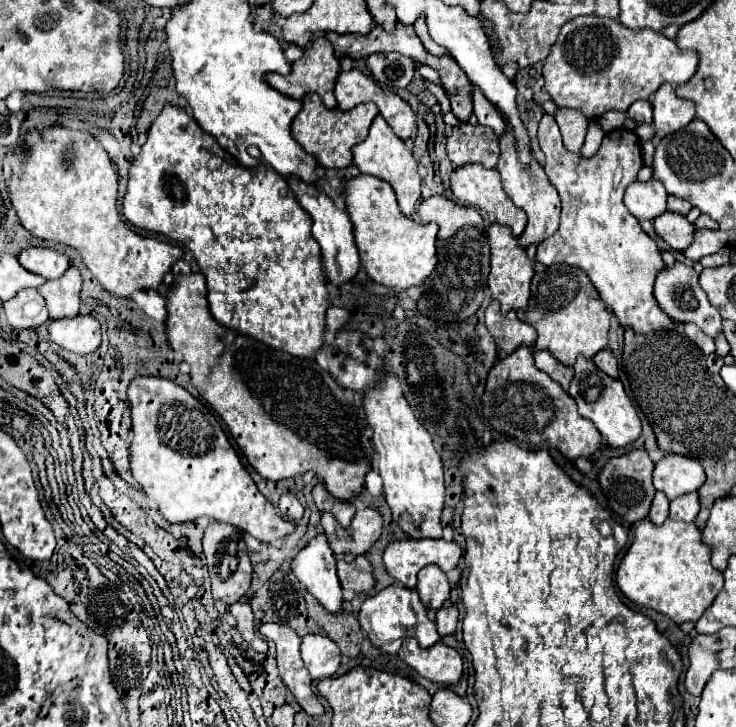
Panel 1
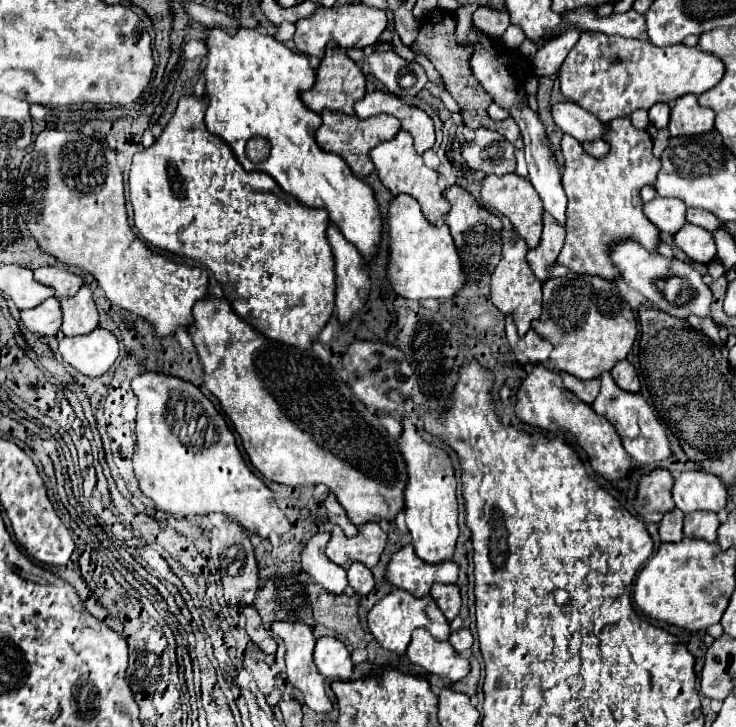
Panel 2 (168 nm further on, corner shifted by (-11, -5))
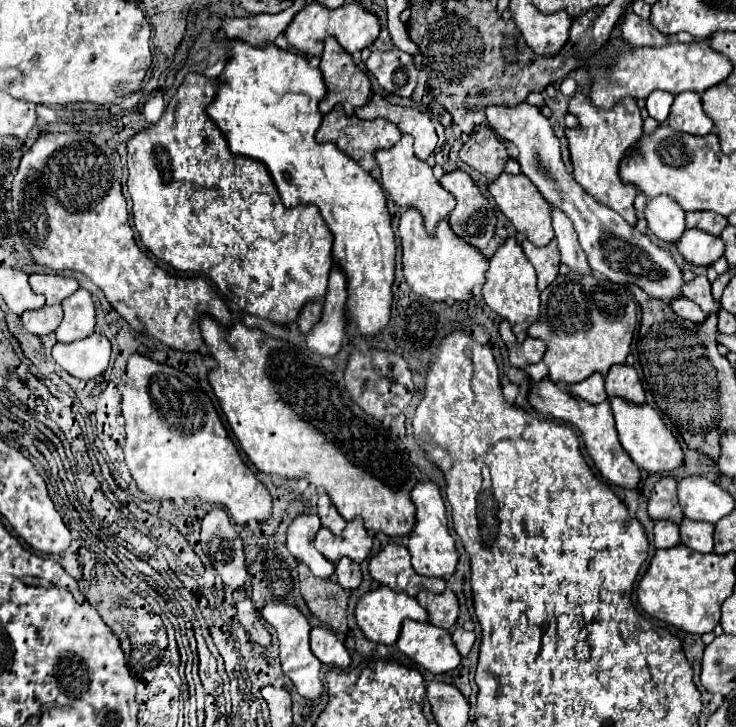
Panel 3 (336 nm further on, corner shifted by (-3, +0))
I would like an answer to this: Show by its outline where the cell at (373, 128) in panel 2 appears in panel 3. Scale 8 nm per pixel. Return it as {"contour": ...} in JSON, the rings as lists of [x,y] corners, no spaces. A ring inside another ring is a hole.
{"contour":[[[335,107],[331,113],[327,113],[323,117],[323,123],[321,127],[317,129],[317,141],[333,141],[339,149],[343,149],[351,159],[355,159],[365,171],[371,171],[373,167],[377,167],[377,161],[375,161],[375,151],[379,149],[389,149],[393,147],[399,139],[401,139],[401,131],[387,123],[381,121],[381,119],[375,119],[375,121],[361,121],[359,117],[347,117],[343,107]]]}

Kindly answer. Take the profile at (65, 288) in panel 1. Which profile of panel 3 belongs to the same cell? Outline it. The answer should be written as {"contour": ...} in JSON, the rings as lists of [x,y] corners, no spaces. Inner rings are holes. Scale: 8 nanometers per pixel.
{"contour":[[[85,289],[75,291],[75,295],[67,297],[63,301],[65,317],[61,325],[57,327],[55,335],[61,343],[73,343],[79,339],[85,339],[95,329],[95,305],[91,299],[91,293]]]}

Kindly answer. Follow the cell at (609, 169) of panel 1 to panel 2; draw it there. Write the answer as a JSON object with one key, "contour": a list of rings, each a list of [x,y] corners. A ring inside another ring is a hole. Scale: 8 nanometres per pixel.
{"contour":[[[629,116],[611,120],[609,128],[605,140],[611,144],[611,152],[601,160],[589,156],[575,138],[567,134],[561,138],[561,152],[565,158],[561,178],[569,204],[565,214],[567,238],[557,256],[557,264],[571,272],[617,280],[621,274],[611,262],[611,250],[619,240],[635,240],[649,252],[657,252],[659,230],[643,214],[639,190],[645,184],[655,182],[657,172],[661,170],[661,160],[651,154],[651,136],[645,130],[633,128]]]}

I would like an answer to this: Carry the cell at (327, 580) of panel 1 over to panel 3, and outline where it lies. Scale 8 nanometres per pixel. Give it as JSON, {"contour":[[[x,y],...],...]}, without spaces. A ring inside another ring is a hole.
{"contour":[[[313,513],[297,515],[287,527],[285,545],[299,561],[303,561],[311,569],[313,575],[327,579],[327,577],[333,575],[335,567],[313,545],[315,535],[317,535],[319,529],[321,529],[321,523],[319,523],[317,515],[313,515]]]}

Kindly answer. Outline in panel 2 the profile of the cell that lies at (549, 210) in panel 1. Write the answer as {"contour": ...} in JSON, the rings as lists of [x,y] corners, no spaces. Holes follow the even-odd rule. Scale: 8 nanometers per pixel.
{"contour":[[[543,212],[543,236],[537,248],[531,248],[527,252],[527,262],[533,268],[535,276],[545,282],[547,280],[547,268],[555,264],[555,258],[565,242],[565,226],[559,224],[549,212]]]}

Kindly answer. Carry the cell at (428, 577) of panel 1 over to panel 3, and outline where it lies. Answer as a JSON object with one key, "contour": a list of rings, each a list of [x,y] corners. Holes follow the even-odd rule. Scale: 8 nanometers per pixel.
{"contour":[[[445,589],[441,595],[421,591],[417,595],[417,601],[427,611],[431,625],[449,629],[459,617],[459,601],[451,589]]]}

